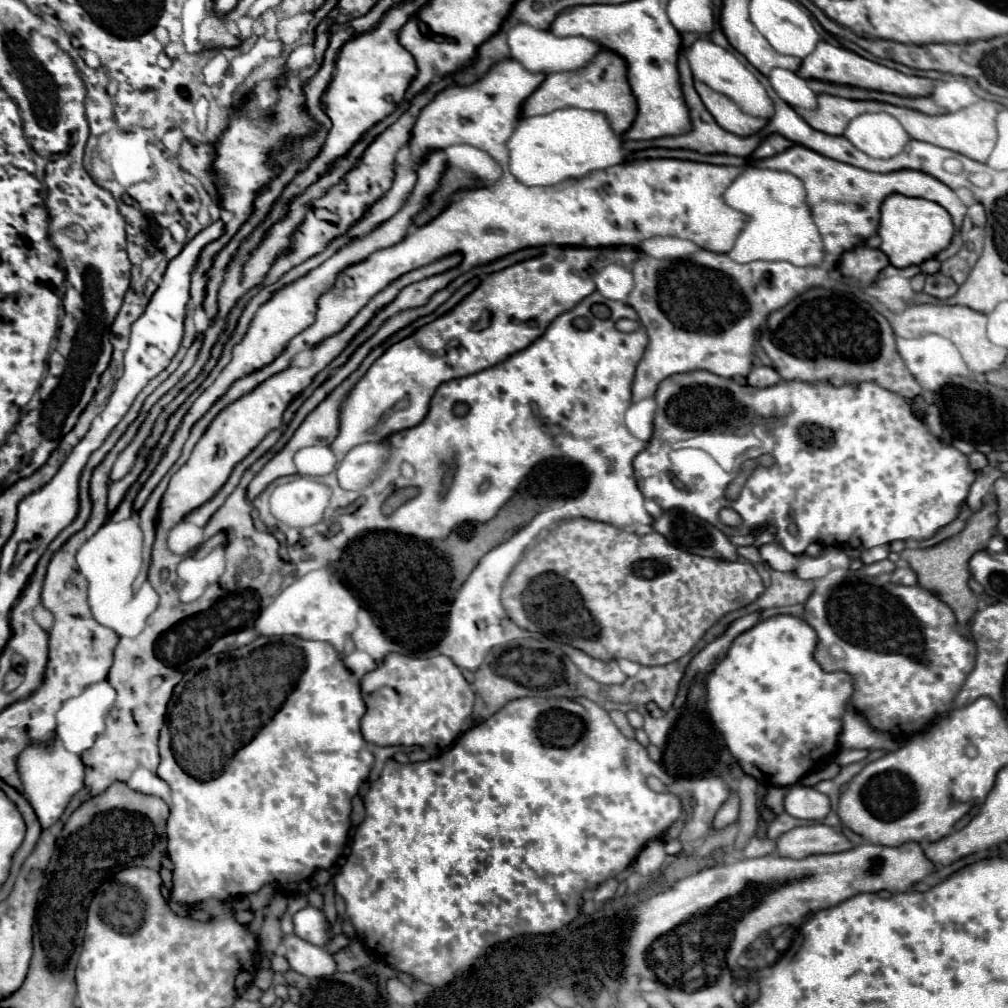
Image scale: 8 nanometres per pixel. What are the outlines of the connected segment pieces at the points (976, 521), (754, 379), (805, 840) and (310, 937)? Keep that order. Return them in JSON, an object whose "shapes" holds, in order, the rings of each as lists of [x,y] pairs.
{"shapes":[[[[987,495],[983,499],[983,509],[973,513],[965,525],[965,529],[935,545],[935,547],[927,547],[927,549],[905,549],[901,551],[901,557],[909,563],[909,567],[917,573],[917,585],[923,587],[925,591],[933,593],[935,597],[939,597],[945,605],[951,607],[951,611],[955,613],[957,625],[965,625],[973,613],[977,611],[977,597],[975,593],[969,589],[967,581],[969,581],[969,559],[979,551],[979,549],[987,549],[989,539],[995,533],[997,527],[997,501],[995,495]]],[[[765,365],[753,367],[751,373],[747,375],[747,383],[751,387],[771,387],[771,385],[775,385],[779,381],[781,381],[779,373],[775,373],[773,367],[765,367]]],[[[803,825],[783,833],[777,839],[781,857],[807,857],[815,853],[839,853],[851,849],[853,843],[839,831],[827,825]]],[[[307,905],[299,909],[293,915],[293,925],[295,925],[295,935],[303,937],[305,941],[323,947],[331,939],[331,929],[325,919],[325,915],[315,909],[313,905]]]]}

